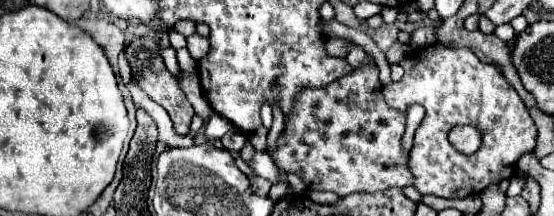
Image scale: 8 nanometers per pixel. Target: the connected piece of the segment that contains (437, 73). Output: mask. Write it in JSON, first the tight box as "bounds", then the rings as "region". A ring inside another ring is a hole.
{"bounds":[383,44,537,198],"region":[[[445,44],[413,50],[399,64],[405,74],[399,82],[383,86],[383,98],[389,108],[401,114],[405,114],[411,104],[425,108],[425,118],[415,132],[409,152],[409,170],[417,192],[441,198],[467,196],[483,192],[489,184],[499,184],[515,174],[519,156],[535,148],[537,126],[515,88],[505,80],[499,64],[483,64],[471,48],[449,48]],[[461,62],[463,72],[455,72]],[[471,120],[481,134],[481,148],[465,156],[451,146],[447,136],[451,128],[471,124]]]}

